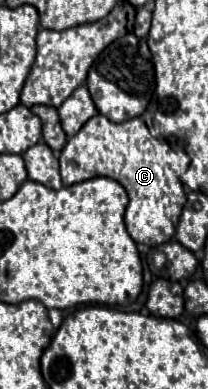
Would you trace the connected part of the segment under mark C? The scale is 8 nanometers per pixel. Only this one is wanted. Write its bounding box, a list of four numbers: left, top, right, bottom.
[61,114,189,246]

